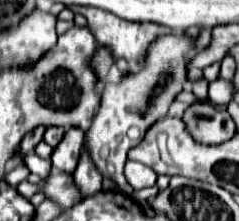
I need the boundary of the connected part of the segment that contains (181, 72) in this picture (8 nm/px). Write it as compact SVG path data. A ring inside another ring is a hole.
M161 36L151 48L143 62L143 68L139 74L127 74L123 76L121 84L105 84L101 106L91 122L91 126L85 130L85 150L89 152L89 158L93 160L95 168L109 178L111 166L125 166L127 152L137 146L137 142L143 138L145 130L157 122L161 116L167 114L169 104L173 102L175 94L181 92L183 82L187 80L187 52L193 50L191 38L183 36ZM137 126L139 138L131 140L127 136L129 128Z

